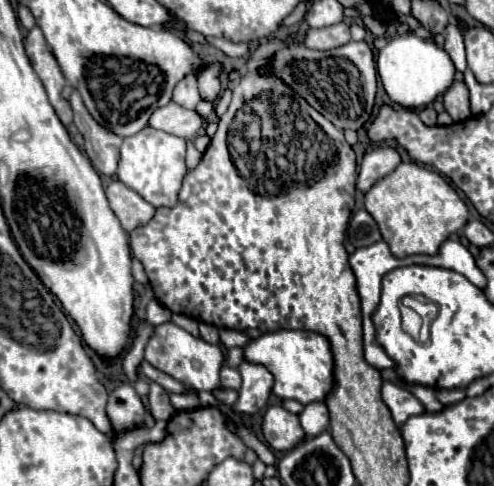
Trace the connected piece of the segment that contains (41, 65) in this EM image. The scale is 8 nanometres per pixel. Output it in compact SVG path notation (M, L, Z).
M32 27L28 31L28 37L24 41L26 45L26 55L36 71L36 75L40 77L40 81L44 83L44 89L48 93L48 99L52 103L52 107L58 111L60 119L66 123L70 121L70 103L62 97L62 89L66 85L66 79L42 35L42 31L38 27Z

